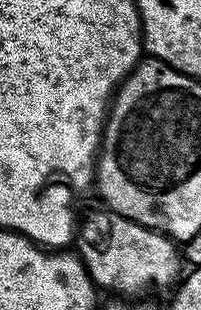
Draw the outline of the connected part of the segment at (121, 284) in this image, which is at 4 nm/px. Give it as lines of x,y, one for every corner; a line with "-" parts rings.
104,210
100,214
88,214
76,234
79,234
77,253
84,259
93,283
101,289
132,294
150,286
166,286
178,272
180,258
175,241
129,218
110,215

